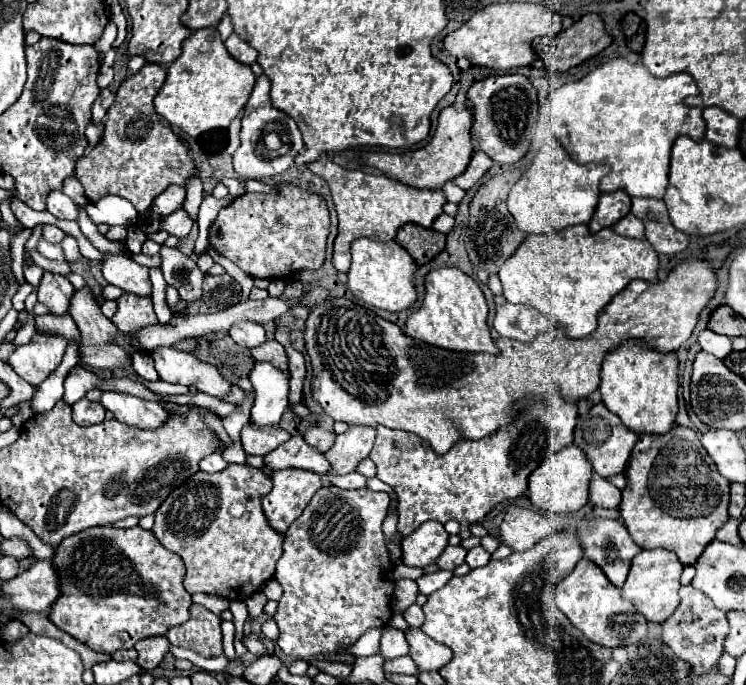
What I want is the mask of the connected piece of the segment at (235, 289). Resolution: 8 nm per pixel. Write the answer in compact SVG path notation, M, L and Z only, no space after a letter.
M227 273L223 275L205 275L203 297L211 309L227 309L237 305L243 299L241 285Z

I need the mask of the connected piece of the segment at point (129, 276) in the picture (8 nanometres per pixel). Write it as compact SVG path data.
M103 253L101 273L107 283L135 293L135 295L151 295L151 281L147 275L147 267L137 265L123 253Z

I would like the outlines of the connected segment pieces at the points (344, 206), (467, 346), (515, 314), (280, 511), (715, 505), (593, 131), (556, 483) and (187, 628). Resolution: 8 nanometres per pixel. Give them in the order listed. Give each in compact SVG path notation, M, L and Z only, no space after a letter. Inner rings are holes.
M313 161L307 165L307 169L315 171L327 181L333 203L335 203L335 211L339 217L339 233L337 233L335 247L333 247L333 265L341 273L347 273L349 263L351 263L351 253L349 253L351 241L359 237L389 241L389 239L395 239L399 227L403 227L405 223L417 223L423 227L431 227L435 217L443 213L443 205L447 203L441 189L437 191L411 189L407 185L401 185L377 173L367 173L361 169L355 169L355 171L343 169L335 165L333 161L327 161L325 165Z
M439 267L427 273L423 305L409 315L405 333L443 349L497 353L497 345L493 343L487 327L487 301L483 291L477 281L459 267Z
M573 225L557 233L527 235L517 253L499 269L503 295L509 303L497 305L493 327L499 335L519 341L533 341L537 333L559 325L569 337L585 337L597 329L597 313L629 281L657 281L657 267L659 259L649 241L621 237L609 227L591 233L587 225Z
M283 469L271 473L273 489L261 497L263 513L269 525L285 535L289 525L303 513L305 505L323 487L323 477L301 469Z
M673 425L671 431L665 435L641 433L637 445L631 451L625 477L627 485L623 489L619 511L633 541L643 549L669 549L677 553L681 563L693 565L703 553L705 545L713 541L717 529L729 519L729 481L725 481L725 477L717 473L717 467L713 465L713 461L709 461L709 455L699 443L699 433L689 427Z
M615 57L587 73L583 79L565 83L555 89L545 103L549 115L549 131L561 141L565 151L579 163L605 163L611 171L601 181L601 191L625 189L631 197L661 199L667 187L669 151L679 135L701 139L705 135L705 121L701 107L687 107L685 97L697 95L699 89L687 73L675 73L659 79L647 71L643 63L629 63L625 57Z
M569 445L547 457L529 477L529 499L533 507L547 511L551 515L559 513L577 513L589 501L589 483L591 483L591 463L577 445Z
M193 603L189 609L191 617L167 631L171 645L191 649L203 657L215 657L223 653L221 647L221 619L209 609Z

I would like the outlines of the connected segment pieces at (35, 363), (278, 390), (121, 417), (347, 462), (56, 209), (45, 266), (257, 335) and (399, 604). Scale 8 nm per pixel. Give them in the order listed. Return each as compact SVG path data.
M35 333L27 345L13 353L9 365L21 379L38 386L60 365L67 345L63 337Z
M255 361L249 373L249 381L255 391L255 403L251 407L251 421L255 425L277 425L287 409L289 373L267 361Z
M105 391L101 405L111 411L117 421L143 431L155 431L169 419L169 413L159 403L139 399L129 393Z
M349 425L349 429L337 435L333 447L325 453L325 459L331 463L329 475L347 475L355 471L357 463L369 455L373 449L375 431L365 425Z
M53 191L47 195L47 211L59 219L77 219L77 205L63 191Z
M25 249L25 255L33 260L34 264L40 266L44 271L52 273L59 273L67 275L71 272L70 264L68 262L61 263L59 261L51 261L43 257L38 251L27 251Z
M243 323L243 325L233 325L233 329L229 329L229 335L235 343L243 345L243 347L259 347L263 343L267 343L267 335L265 329L257 323Z
M399 579L395 585L395 597L393 597L393 611L395 613L403 613L409 605L415 603L415 597L419 595L417 591L417 583L413 579Z

